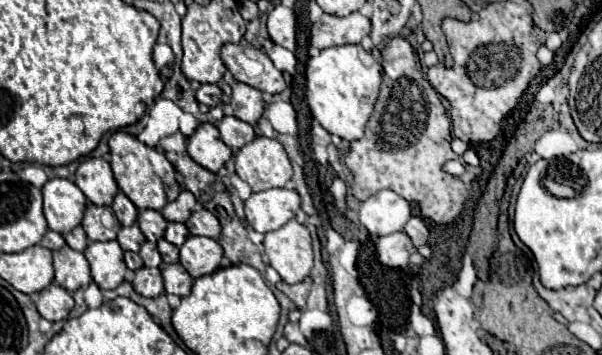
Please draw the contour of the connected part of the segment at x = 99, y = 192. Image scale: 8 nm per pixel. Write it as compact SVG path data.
M88 157L76 169L76 185L94 205L110 205L118 193L110 163L104 159Z

